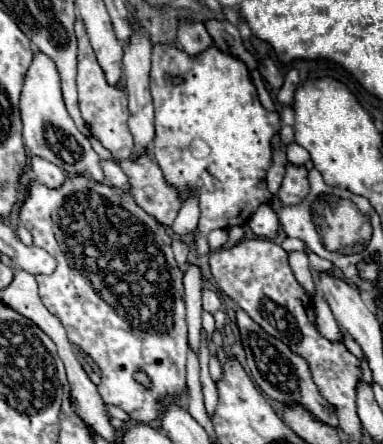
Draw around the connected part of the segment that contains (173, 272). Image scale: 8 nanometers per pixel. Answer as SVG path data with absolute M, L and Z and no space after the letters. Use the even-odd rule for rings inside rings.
M76 175L76 177L68 177L60 187L56 189L50 189L50 187L44 187L44 183L36 183L30 181L28 185L28 195L20 207L20 223L32 233L32 239L34 239L34 245L52 253L52 257L56 259L58 267L52 275L36 275L36 281L40 285L40 299L44 303L44 307L56 315L62 325L66 327L66 333L68 333L68 339L78 345L100 369L102 373L102 383L98 385L98 393L102 395L104 403L108 405L116 405L120 409L124 409L130 419L138 421L138 423L152 423L160 417L160 407L162 407L162 399L180 399L184 397L184 391L186 391L186 355L188 355L188 341L186 341L186 319L184 319L184 299L182 299L182 293L184 293L184 287L182 287L182 271L174 259L174 253L172 253L172 237L168 235L166 227L160 227L160 223L156 223L156 219L152 219L152 215L148 215L134 199L128 191L120 191L118 187L110 187L110 185L104 185L104 183L98 183L94 181L92 177L88 175ZM136 371L144 371L148 377L150 377L150 383L152 387L144 387L142 383L136 383Z

